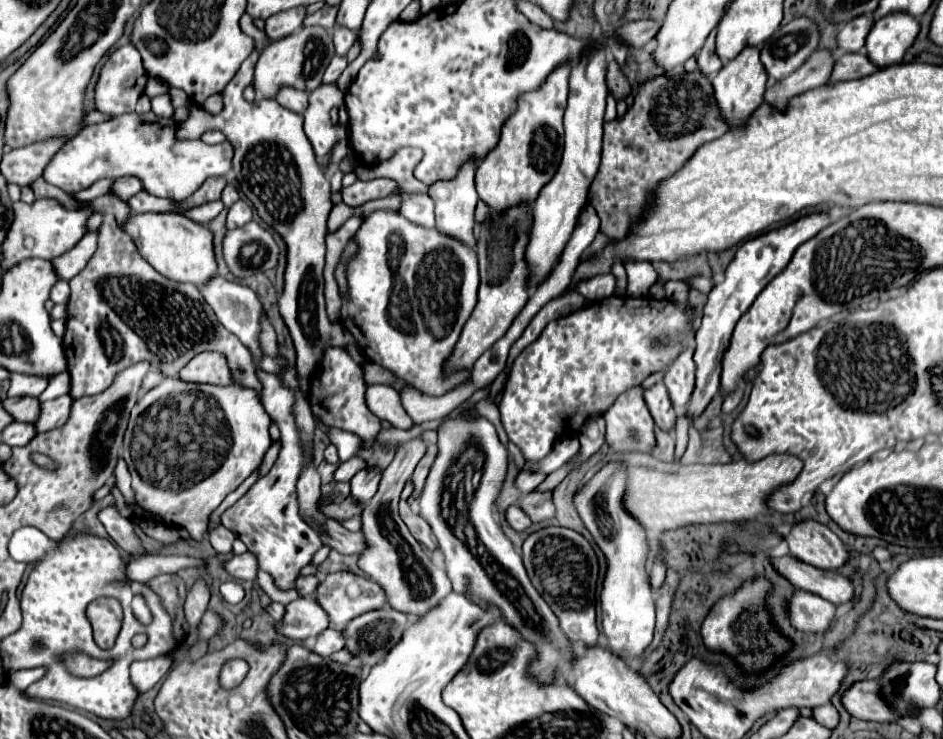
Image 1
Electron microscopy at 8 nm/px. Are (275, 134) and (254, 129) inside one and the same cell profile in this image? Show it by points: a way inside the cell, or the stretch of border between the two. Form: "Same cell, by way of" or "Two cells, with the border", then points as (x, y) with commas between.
Same cell, by way of (265, 131)

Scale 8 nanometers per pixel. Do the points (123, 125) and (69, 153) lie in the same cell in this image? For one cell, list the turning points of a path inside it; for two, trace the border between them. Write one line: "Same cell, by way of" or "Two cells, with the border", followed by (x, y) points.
Same cell, by way of (87, 157)

